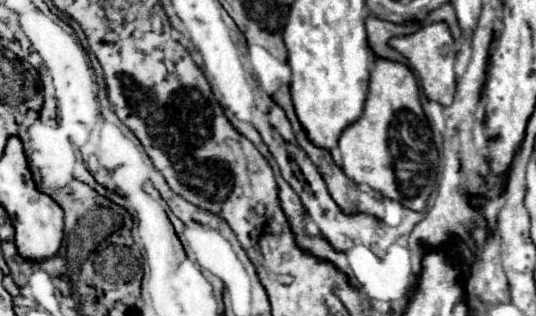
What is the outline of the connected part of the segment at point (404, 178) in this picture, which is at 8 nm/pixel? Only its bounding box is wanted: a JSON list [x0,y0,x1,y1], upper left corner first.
[339,58,439,210]

